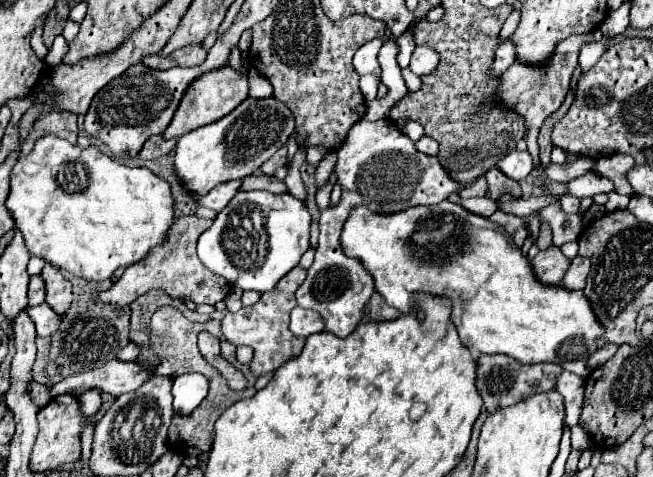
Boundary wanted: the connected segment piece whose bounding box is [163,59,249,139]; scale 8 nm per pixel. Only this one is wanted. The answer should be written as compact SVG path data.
M241 59L241 69L233 69L231 65L223 65L223 69L211 69L211 73L203 73L203 77L197 77L195 81L191 81L191 85L187 87L187 93L183 93L183 101L179 103L179 109L175 111L175 117L169 125L169 129L163 133L165 139L173 139L173 137L181 137L197 127L209 125L221 117L225 117L227 113L231 113L241 101L247 99L249 93L249 81L247 81L247 73L249 73L249 63L245 59Z

